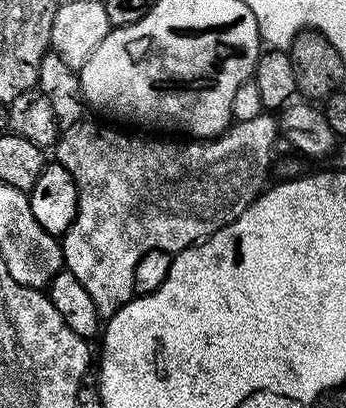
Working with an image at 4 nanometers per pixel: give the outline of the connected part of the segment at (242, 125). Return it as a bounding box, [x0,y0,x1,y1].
[55,112,279,319]

